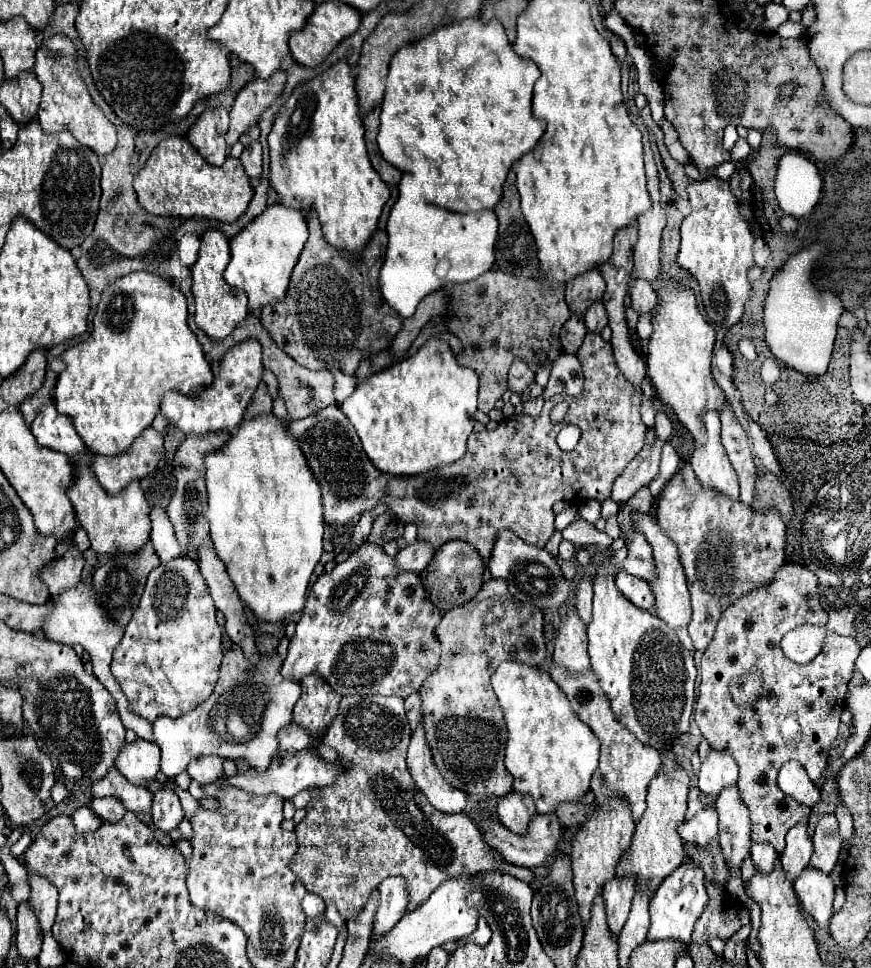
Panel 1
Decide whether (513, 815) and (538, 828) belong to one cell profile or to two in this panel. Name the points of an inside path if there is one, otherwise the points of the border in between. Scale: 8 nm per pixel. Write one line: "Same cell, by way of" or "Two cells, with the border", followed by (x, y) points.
Two cells, with the border (495, 817), (509, 831), (522, 835), (526, 833), (529, 821), (538, 814)

